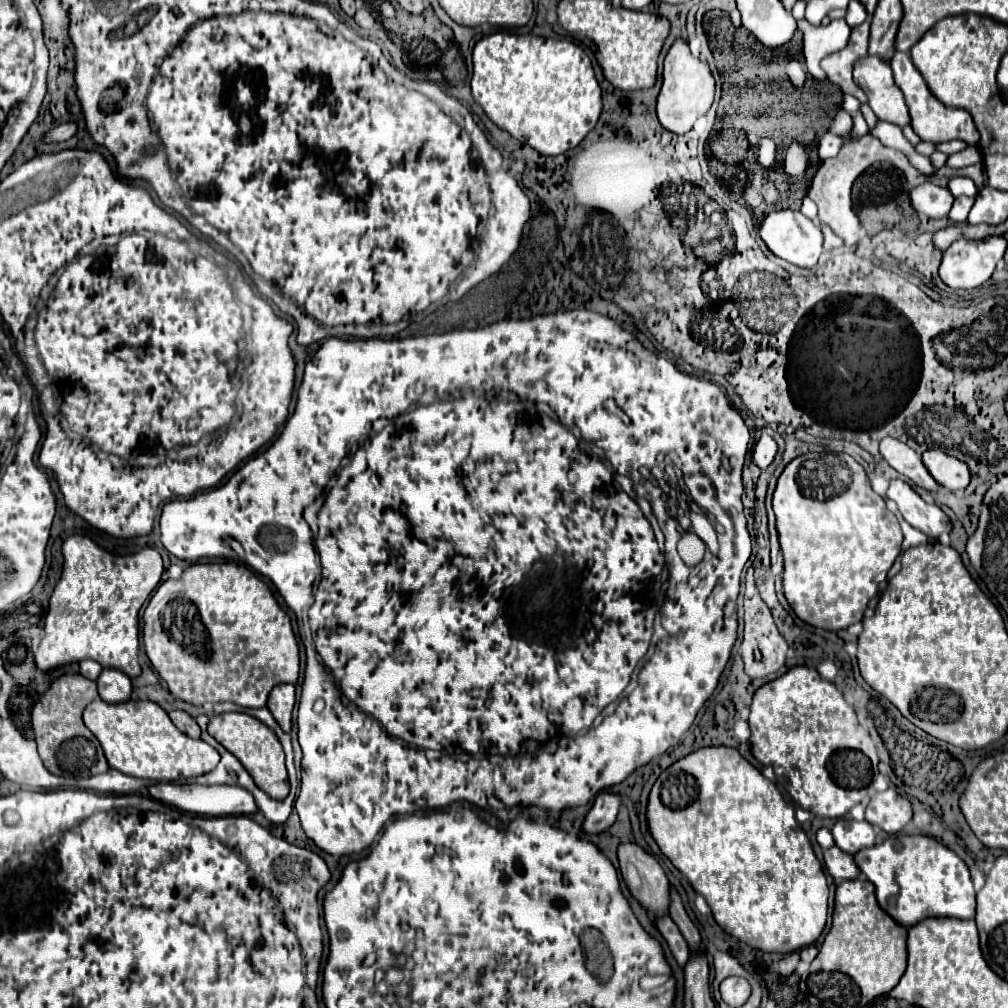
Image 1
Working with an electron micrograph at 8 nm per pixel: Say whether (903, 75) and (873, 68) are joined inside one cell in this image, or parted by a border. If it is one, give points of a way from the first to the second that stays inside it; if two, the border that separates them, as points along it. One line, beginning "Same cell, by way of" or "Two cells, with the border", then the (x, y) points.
Two cells, with the border (889, 62), (893, 71), (894, 81), (904, 94), (908, 104), (911, 126)

